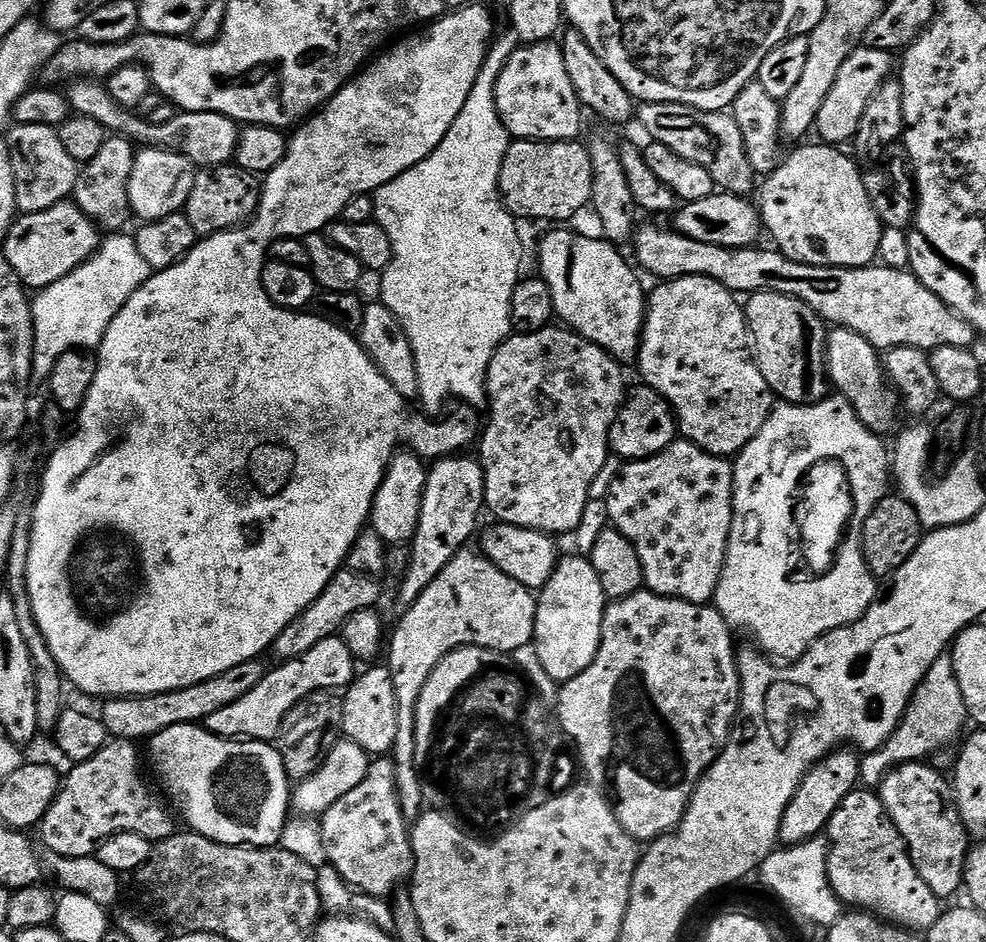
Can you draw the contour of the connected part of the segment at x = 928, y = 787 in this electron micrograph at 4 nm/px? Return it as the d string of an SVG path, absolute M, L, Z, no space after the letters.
M917 762L914 764L903 764L896 768L881 782L878 795L888 816L894 822L894 826L900 831L904 838L904 845L908 847L910 858L926 886L934 890L934 894L941 898L952 896L956 891L961 891L964 884L964 865L968 863L970 851L970 833L964 827L964 820L956 805L954 788L951 783L944 781L945 773L933 767L928 762Z

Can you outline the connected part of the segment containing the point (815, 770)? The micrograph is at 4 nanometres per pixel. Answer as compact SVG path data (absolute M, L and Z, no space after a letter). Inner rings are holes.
M844 746L835 752L829 752L805 774L794 798L790 798L790 806L786 806L786 814L782 814L779 843L783 847L798 846L821 835L827 829L830 818L834 818L842 802L851 792L857 791L860 784L861 757L859 751Z

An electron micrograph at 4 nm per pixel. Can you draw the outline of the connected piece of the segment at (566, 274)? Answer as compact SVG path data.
M560 226L557 232L548 232L540 240L540 272L539 275L550 286L550 294L554 298L555 315L560 316L571 331L582 338L594 342L602 350L606 350L614 359L621 362L635 361L640 355L640 335L644 332L646 315L646 288L640 285L636 277L637 269L624 261L621 249L617 245L603 239L595 240L592 236L579 236L576 232L567 232L567 227Z

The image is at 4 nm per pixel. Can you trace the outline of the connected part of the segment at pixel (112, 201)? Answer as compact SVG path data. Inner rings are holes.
M112 134L105 139L102 150L98 150L96 157L79 169L74 202L92 219L92 223L101 229L120 230L123 229L120 227L130 220L132 207L128 183L135 161L136 152L133 142L123 136Z

